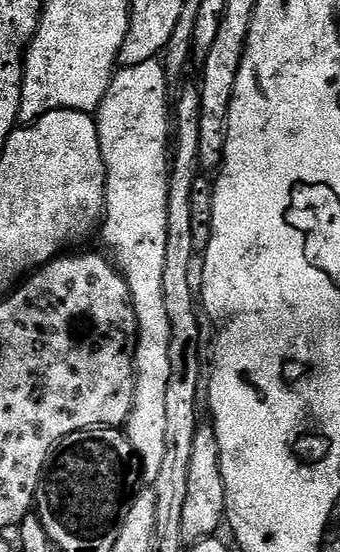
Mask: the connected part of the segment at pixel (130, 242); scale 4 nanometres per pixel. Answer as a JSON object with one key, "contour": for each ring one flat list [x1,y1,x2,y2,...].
{"contour":[[153,59,137,62,137,66,120,67,94,113,101,158,105,158,107,167,107,203,101,233,110,259,129,286,137,325,137,343,133,348,135,401,125,425,125,435,141,465,142,479,144,476,147,482,154,482,157,478,161,458,165,456,163,395,171,373,171,326,165,314,163,293,171,99,163,65,158,59]]}

